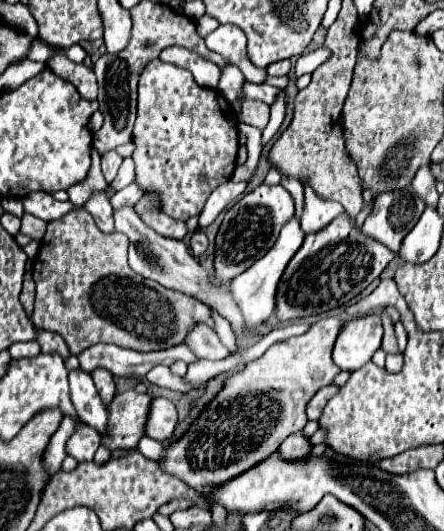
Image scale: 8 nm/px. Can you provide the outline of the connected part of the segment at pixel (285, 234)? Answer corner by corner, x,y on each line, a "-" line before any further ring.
293,218
289,220
283,228
281,228
281,234
275,242
275,246
263,256
259,258
251,268
247,268
243,274
239,274
235,280
233,280
233,286
231,286
231,292
233,292
233,298
237,300
243,316
245,316
245,322
255,326
259,322
265,322
273,310
275,310
275,294
277,294
277,284
281,280
281,274
285,270
285,264
289,264
289,260
295,256
297,248
301,248
303,244
303,238
305,238
305,232
301,230
299,226
299,220

